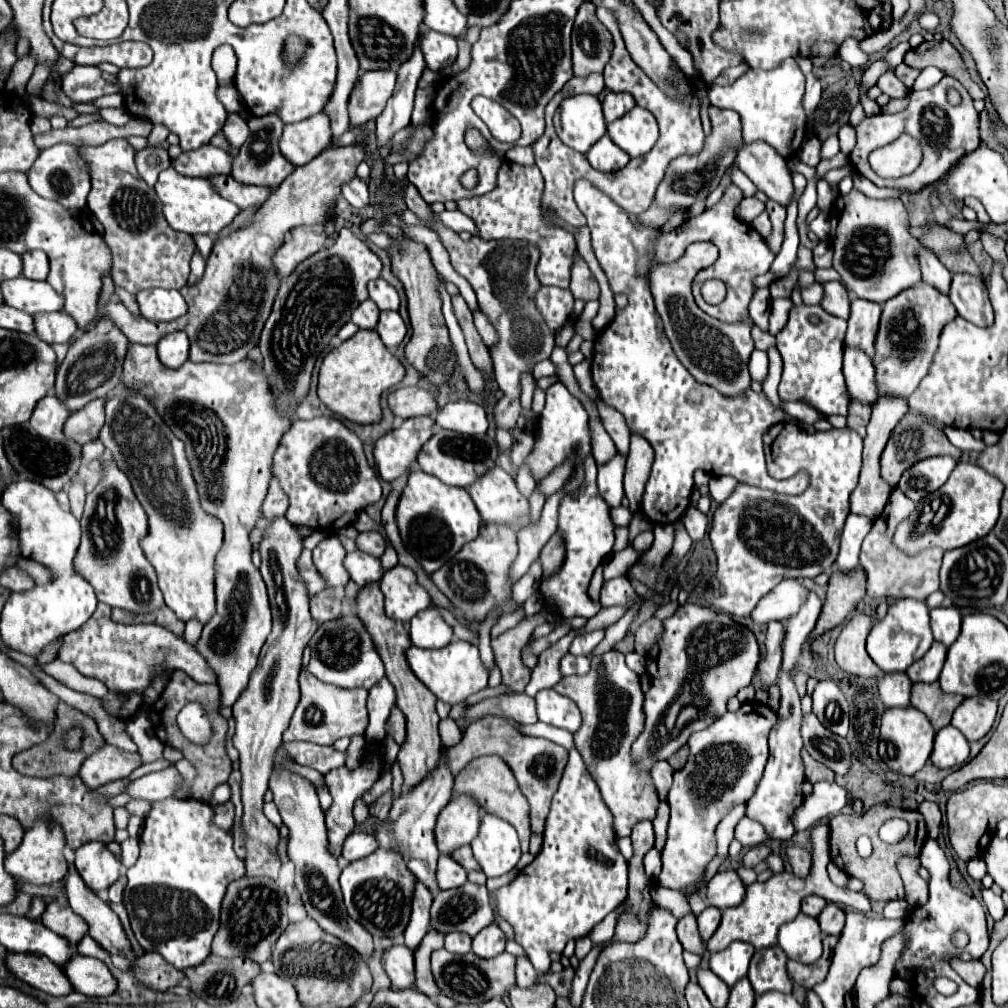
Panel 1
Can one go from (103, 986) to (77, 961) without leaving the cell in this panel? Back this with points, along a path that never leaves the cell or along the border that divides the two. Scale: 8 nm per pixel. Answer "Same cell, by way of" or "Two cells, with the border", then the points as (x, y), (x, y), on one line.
Same cell, by way of (87, 982)

